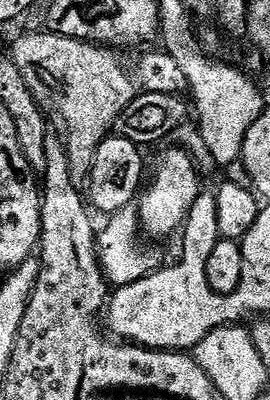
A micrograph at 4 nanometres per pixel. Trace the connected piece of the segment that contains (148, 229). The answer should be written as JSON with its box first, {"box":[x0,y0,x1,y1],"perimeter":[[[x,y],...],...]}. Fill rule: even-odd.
{"box":[138,146,202,239],"perimeter":[[[175,146],[161,153],[160,160],[156,163],[156,172],[153,175],[151,172],[150,182],[143,188],[138,199],[143,234],[153,235],[156,239],[164,239],[172,234],[175,236],[181,230],[188,220],[190,205],[194,205],[194,201],[202,190],[199,175],[201,172],[198,170],[196,160],[183,146]],[[151,179],[152,184],[150,184]]]}

